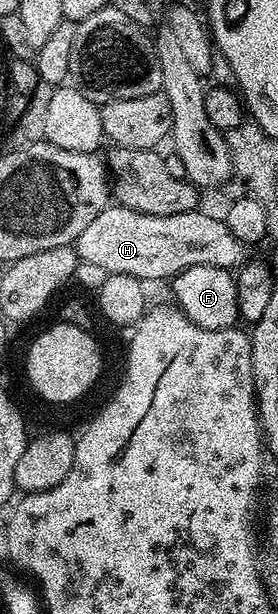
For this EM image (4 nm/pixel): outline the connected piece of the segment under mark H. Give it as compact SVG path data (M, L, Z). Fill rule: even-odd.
M109 205L82 229L76 238L77 256L94 265L102 265L109 275L133 275L135 279L171 280L181 271L194 265L214 265L228 267L245 262L245 244L230 233L223 218L203 215L203 210L174 213L170 217L158 217L138 213L134 209L126 209L119 205Z

